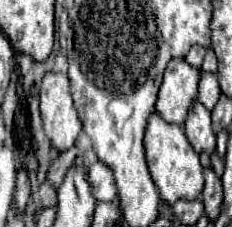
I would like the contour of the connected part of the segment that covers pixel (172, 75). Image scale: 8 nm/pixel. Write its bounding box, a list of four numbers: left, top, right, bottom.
[155,58,201,126]

